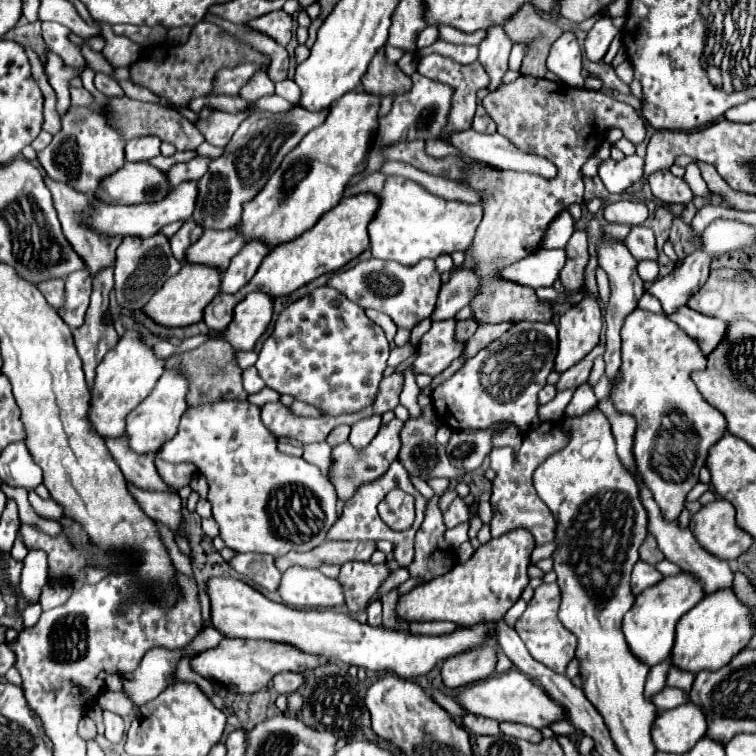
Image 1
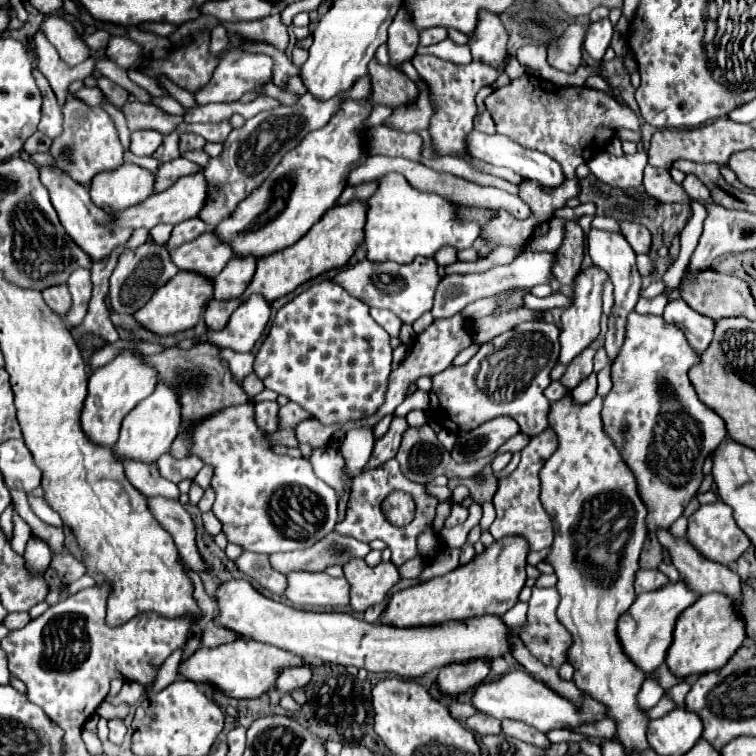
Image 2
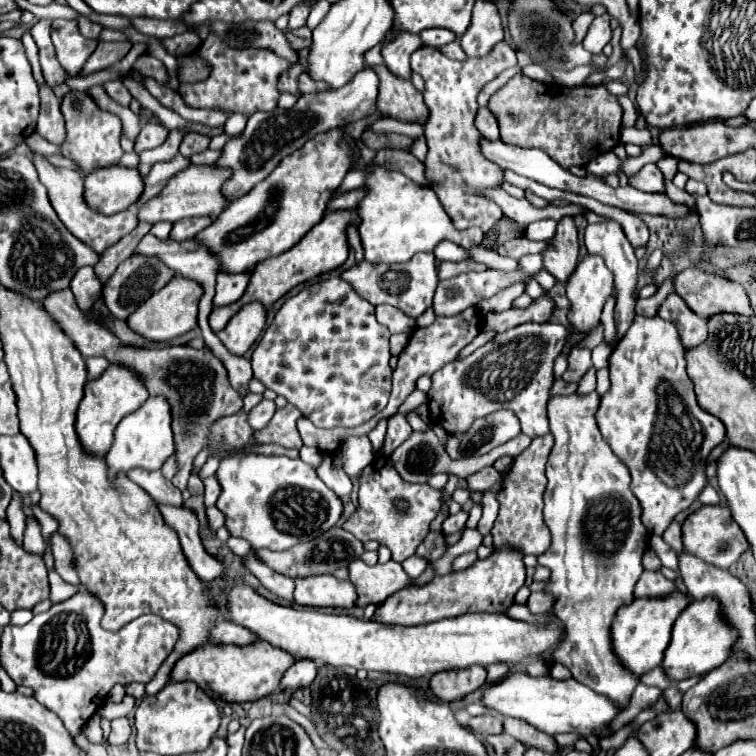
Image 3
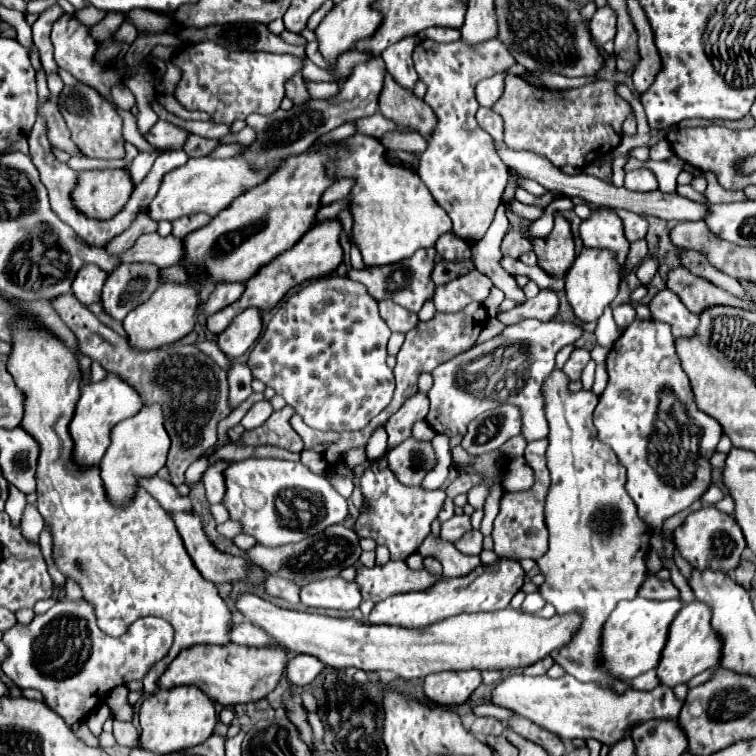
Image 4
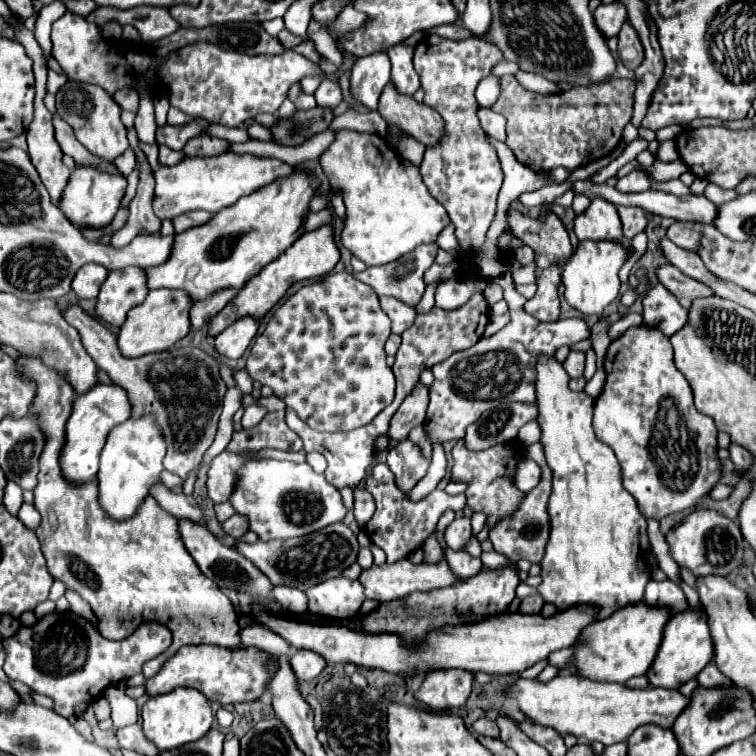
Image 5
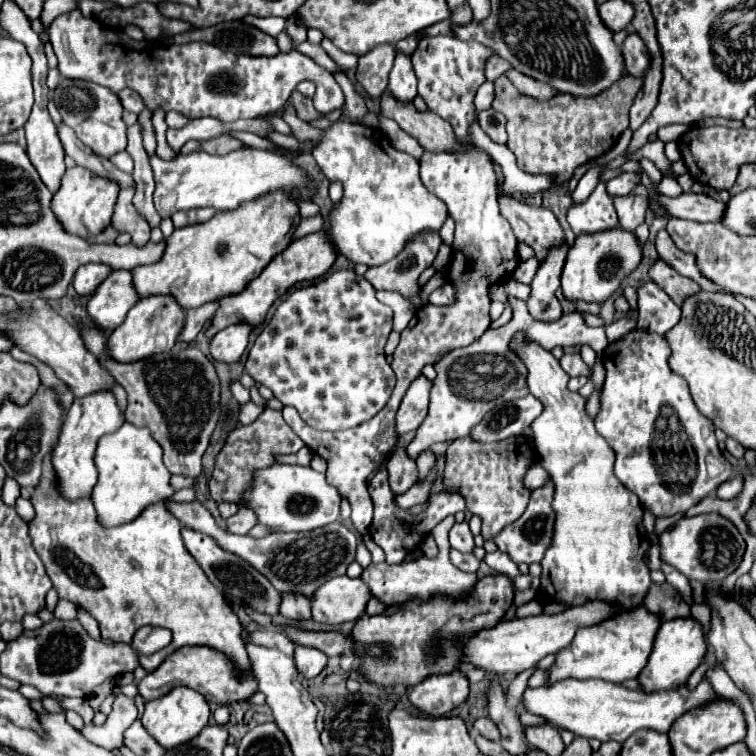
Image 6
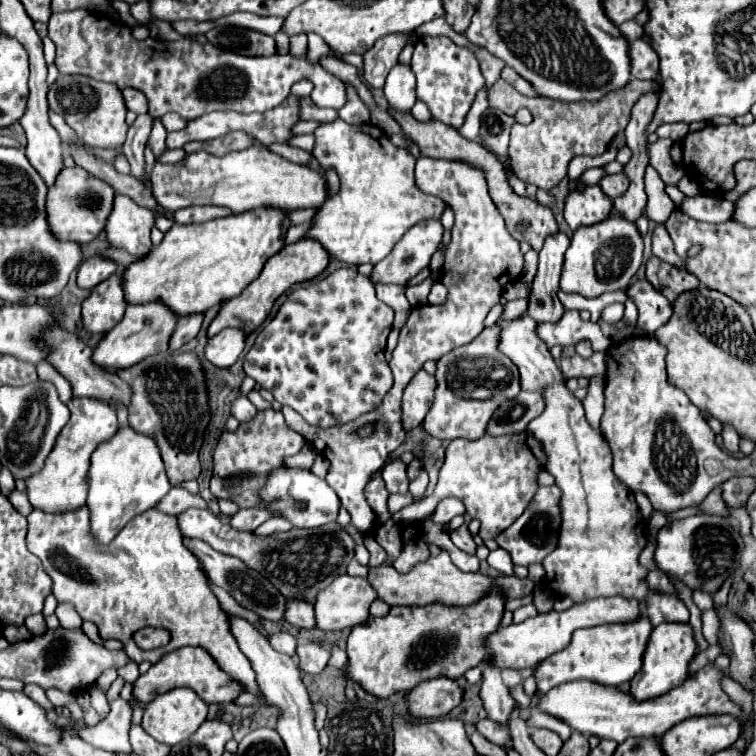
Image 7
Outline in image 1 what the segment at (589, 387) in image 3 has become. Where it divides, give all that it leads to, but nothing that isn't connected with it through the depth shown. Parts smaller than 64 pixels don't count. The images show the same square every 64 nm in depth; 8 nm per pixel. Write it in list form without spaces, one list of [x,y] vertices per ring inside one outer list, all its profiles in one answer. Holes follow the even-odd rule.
[[[586,382],[586,384],[582,384],[582,386],[576,388],[574,398],[572,398],[570,404],[566,406],[566,414],[568,414],[568,416],[584,414],[584,412],[588,412],[590,408],[594,408],[596,402],[598,402],[598,400],[596,400],[596,396],[594,396],[594,388]]]

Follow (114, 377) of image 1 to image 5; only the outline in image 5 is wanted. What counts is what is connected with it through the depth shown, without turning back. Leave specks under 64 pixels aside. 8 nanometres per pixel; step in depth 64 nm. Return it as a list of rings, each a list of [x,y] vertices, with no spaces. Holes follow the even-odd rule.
[[[98,384],[90,392],[78,396],[72,404],[72,414],[66,422],[66,438],[64,448],[60,452],[60,468],[64,478],[74,484],[82,486],[86,482],[92,482],[98,474],[98,456],[104,446],[104,440],[108,432],[130,418],[130,402],[126,392],[120,386],[106,386]]]

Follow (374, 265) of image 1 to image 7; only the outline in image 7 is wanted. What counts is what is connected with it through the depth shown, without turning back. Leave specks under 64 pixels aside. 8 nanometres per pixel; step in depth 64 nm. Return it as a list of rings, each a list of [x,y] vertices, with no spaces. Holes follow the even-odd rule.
[[[430,218],[414,224],[394,250],[374,266],[372,280],[384,280],[394,284],[406,284],[408,278],[416,276],[422,268],[428,266],[430,256],[436,252],[442,240],[444,226],[440,220]]]

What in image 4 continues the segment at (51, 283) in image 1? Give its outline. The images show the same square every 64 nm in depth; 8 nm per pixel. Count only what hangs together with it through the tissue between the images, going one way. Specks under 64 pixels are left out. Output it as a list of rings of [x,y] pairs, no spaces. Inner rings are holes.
[[[64,294],[58,296],[54,302],[54,310],[58,312],[58,316],[70,326],[70,330],[76,334],[78,342],[80,342],[80,352],[90,356],[94,362],[102,364],[102,368],[110,374],[120,376],[122,380],[126,380],[142,398],[144,406],[152,406],[152,404],[160,404],[164,410],[164,426],[166,432],[172,440],[170,444],[170,452],[168,452],[168,460],[166,460],[166,468],[172,476],[172,484],[180,486],[184,484],[184,472],[186,468],[196,462],[210,446],[216,444],[218,434],[218,422],[220,418],[226,414],[230,414],[230,406],[228,406],[228,380],[226,380],[226,372],[204,352],[200,352],[196,346],[168,346],[168,348],[158,348],[152,352],[132,352],[132,348],[128,348],[126,340],[116,334],[114,330],[110,330],[108,326],[104,326],[84,304],[80,304],[72,294]]]

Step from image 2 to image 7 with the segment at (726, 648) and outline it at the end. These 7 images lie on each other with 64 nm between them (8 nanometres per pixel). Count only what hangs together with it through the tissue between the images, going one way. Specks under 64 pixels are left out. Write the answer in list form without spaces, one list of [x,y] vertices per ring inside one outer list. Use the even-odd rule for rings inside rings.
[[[664,622],[656,626],[648,638],[644,658],[642,658],[642,668],[638,674],[630,680],[630,694],[636,696],[636,700],[652,700],[670,688],[676,688],[680,680],[688,674],[688,662],[696,654],[696,644],[692,640],[692,628],[688,624],[670,624]]]

